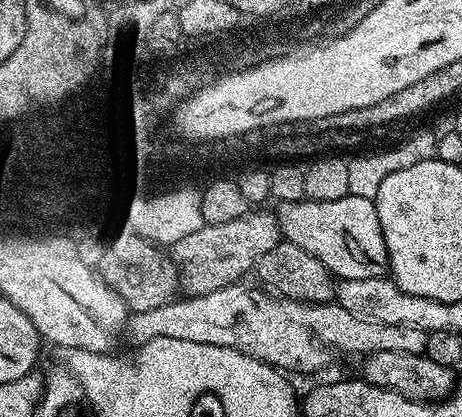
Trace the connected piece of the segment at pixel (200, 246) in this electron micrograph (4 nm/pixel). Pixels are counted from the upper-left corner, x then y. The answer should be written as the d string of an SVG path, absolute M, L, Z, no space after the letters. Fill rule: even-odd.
M266 209L249 210L247 215L234 221L208 223L196 233L170 244L170 259L178 265L183 290L189 296L205 295L214 289L241 282L245 278L243 275L255 268L262 253L270 253L274 245L282 242L279 218L273 212L271 215L262 210Z

